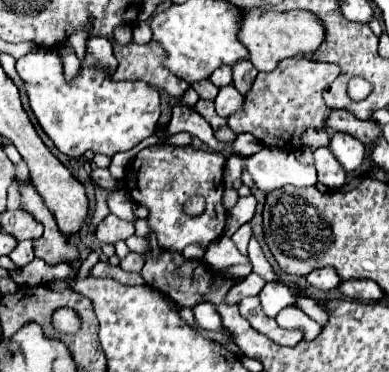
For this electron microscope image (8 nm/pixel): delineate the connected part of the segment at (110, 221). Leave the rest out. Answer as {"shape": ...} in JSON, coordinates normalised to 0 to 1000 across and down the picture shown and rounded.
{"shape":[[[278,575],[247,613],[247,634],[262,656],[298,656],[308,645],[329,645],[344,634],[344,602],[308,591],[293,575]]]}

